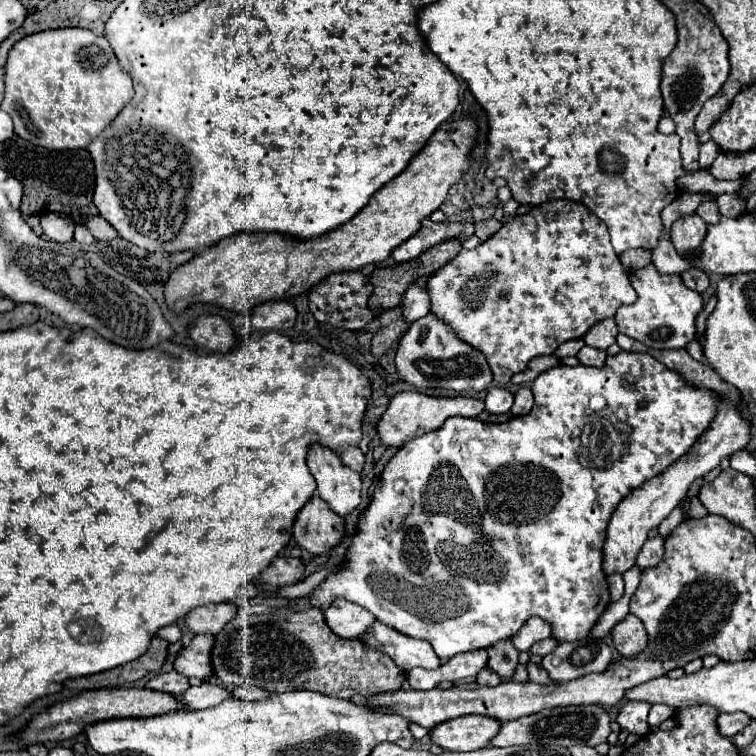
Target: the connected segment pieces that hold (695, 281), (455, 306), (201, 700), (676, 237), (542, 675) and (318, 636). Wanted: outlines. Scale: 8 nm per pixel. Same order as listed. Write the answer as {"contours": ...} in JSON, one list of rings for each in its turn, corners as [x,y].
{"contours":[[[[695,267],[683,271],[683,273],[681,273],[681,279],[683,279],[683,283],[685,283],[689,289],[693,289],[693,291],[697,291],[697,293],[703,293],[703,291],[709,287],[709,277],[707,277],[701,269],[695,269]]],[[[555,199],[549,203],[541,203],[541,205],[533,207],[529,213],[517,215],[511,221],[503,223],[503,227],[493,237],[489,237],[485,243],[481,243],[479,247],[461,249],[459,255],[451,263],[447,263],[443,269],[439,269],[435,275],[431,275],[427,279],[427,295],[431,301],[431,315],[441,317],[441,321],[445,325],[449,325],[457,337],[461,337],[461,341],[469,343],[471,347],[475,347],[477,351],[481,351],[485,355],[485,359],[491,367],[491,373],[493,373],[493,381],[497,385],[507,385],[509,379],[515,373],[523,371],[533,357],[553,355],[561,343],[571,341],[571,339],[581,339],[597,321],[613,317],[621,305],[631,305],[637,301],[637,293],[633,291],[633,287],[629,283],[629,273],[623,269],[617,253],[611,247],[611,239],[609,239],[609,231],[605,227],[605,223],[601,223],[601,219],[597,219],[597,215],[593,215],[583,203],[569,201],[569,199]]],[[[201,683],[199,687],[189,687],[181,695],[177,695],[177,701],[183,703],[187,709],[207,709],[219,705],[223,699],[229,697],[229,691],[225,687],[213,685],[213,683]]],[[[699,215],[681,217],[675,221],[675,225],[671,225],[671,243],[681,257],[699,257],[699,253],[701,253],[699,245],[703,243],[705,235],[707,235],[707,223]]],[[[527,663],[527,671],[529,671],[529,679],[531,681],[535,681],[535,683],[541,683],[541,685],[549,685],[549,683],[553,683],[551,679],[549,679],[549,675],[547,675],[547,671],[541,667],[541,665],[535,665],[535,663]]],[[[267,605],[243,607],[217,633],[211,659],[219,681],[231,687],[257,685],[271,693],[309,689],[357,701],[369,695],[399,691],[407,679],[407,673],[383,651],[365,647],[359,639],[335,635],[319,609],[291,611],[289,607],[271,609]]]]}

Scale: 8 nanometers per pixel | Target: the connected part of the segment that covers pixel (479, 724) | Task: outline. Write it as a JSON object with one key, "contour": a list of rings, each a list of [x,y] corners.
{"contour":[[[465,715],[449,719],[429,731],[431,741],[447,751],[477,751],[491,743],[501,729],[501,721],[485,715]]]}

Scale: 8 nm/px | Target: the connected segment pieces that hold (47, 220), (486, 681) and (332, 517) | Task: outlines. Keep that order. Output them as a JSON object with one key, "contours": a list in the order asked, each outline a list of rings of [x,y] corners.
{"contours":[[[[43,213],[41,215],[41,227],[43,227],[43,235],[47,239],[51,239],[51,241],[57,241],[57,243],[73,241],[75,221],[69,215]]],[[[487,667],[477,675],[477,683],[479,685],[489,685],[489,687],[495,687],[501,683],[501,677],[495,673],[495,671],[489,671]]],[[[315,493],[313,499],[297,513],[293,537],[299,547],[319,555],[331,551],[343,539],[343,519]]]]}

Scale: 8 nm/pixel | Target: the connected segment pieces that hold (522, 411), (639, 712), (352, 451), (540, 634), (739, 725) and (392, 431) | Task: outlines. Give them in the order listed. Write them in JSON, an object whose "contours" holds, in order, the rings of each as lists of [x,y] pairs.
{"contours":[[[[519,387],[515,393],[515,403],[511,407],[513,415],[527,415],[533,407],[533,393],[529,387]]],[[[627,701],[617,717],[617,723],[621,725],[621,729],[629,731],[629,733],[637,733],[637,735],[645,735],[649,733],[649,723],[647,723],[647,711],[649,711],[649,703],[641,703],[641,701]]],[[[347,447],[343,453],[341,453],[341,461],[351,467],[353,471],[361,473],[363,471],[363,465],[365,465],[365,455],[361,453],[359,447]]],[[[529,619],[529,623],[525,623],[525,627],[521,627],[521,631],[513,637],[513,645],[517,651],[529,651],[533,643],[547,637],[551,637],[549,623],[545,623],[545,619]]],[[[737,711],[737,713],[721,713],[719,719],[717,719],[719,733],[723,737],[733,737],[735,733],[743,731],[751,721],[753,721],[753,717],[741,715],[741,711]]],[[[401,391],[397,393],[383,415],[377,421],[377,435],[381,445],[385,447],[401,447],[407,441],[421,437],[425,433],[431,433],[443,425],[443,421],[451,415],[463,415],[463,417],[477,417],[485,409],[483,401],[473,397],[429,397],[417,391]]]]}

